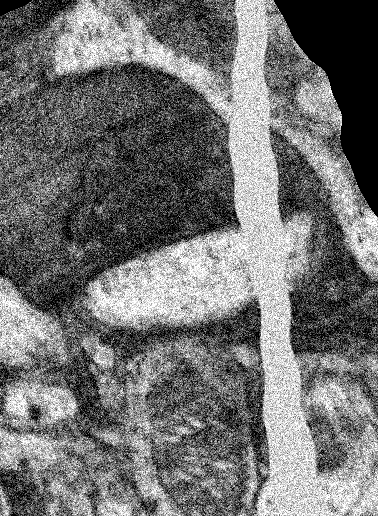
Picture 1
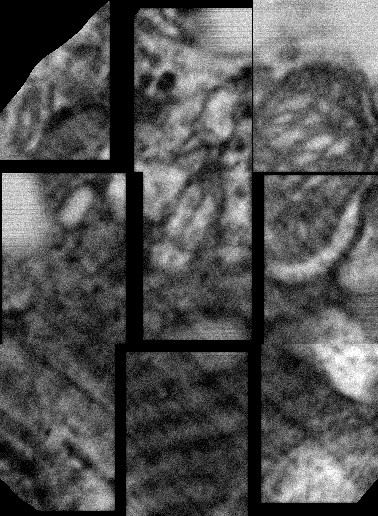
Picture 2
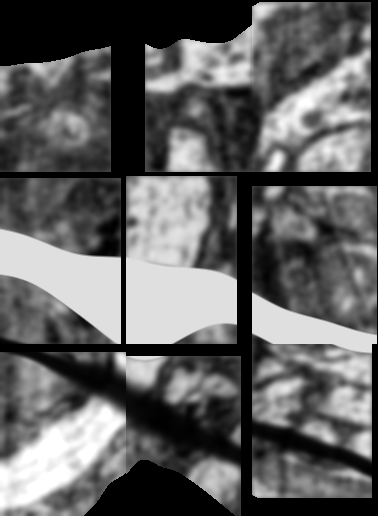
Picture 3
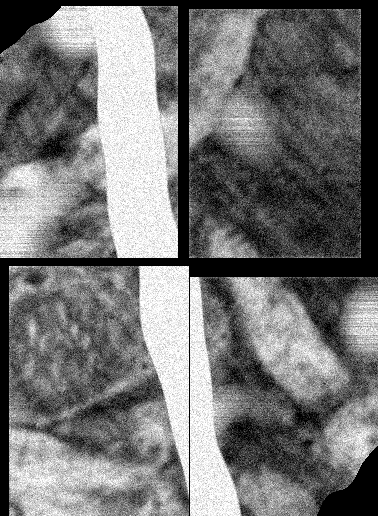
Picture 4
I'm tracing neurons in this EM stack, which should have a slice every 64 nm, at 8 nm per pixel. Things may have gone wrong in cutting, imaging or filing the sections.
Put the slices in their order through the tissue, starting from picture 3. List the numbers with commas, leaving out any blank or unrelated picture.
3, 1, 4, 2

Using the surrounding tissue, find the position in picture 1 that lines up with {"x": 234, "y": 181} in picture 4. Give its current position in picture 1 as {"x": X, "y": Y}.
{"x": 59, "y": 267}

